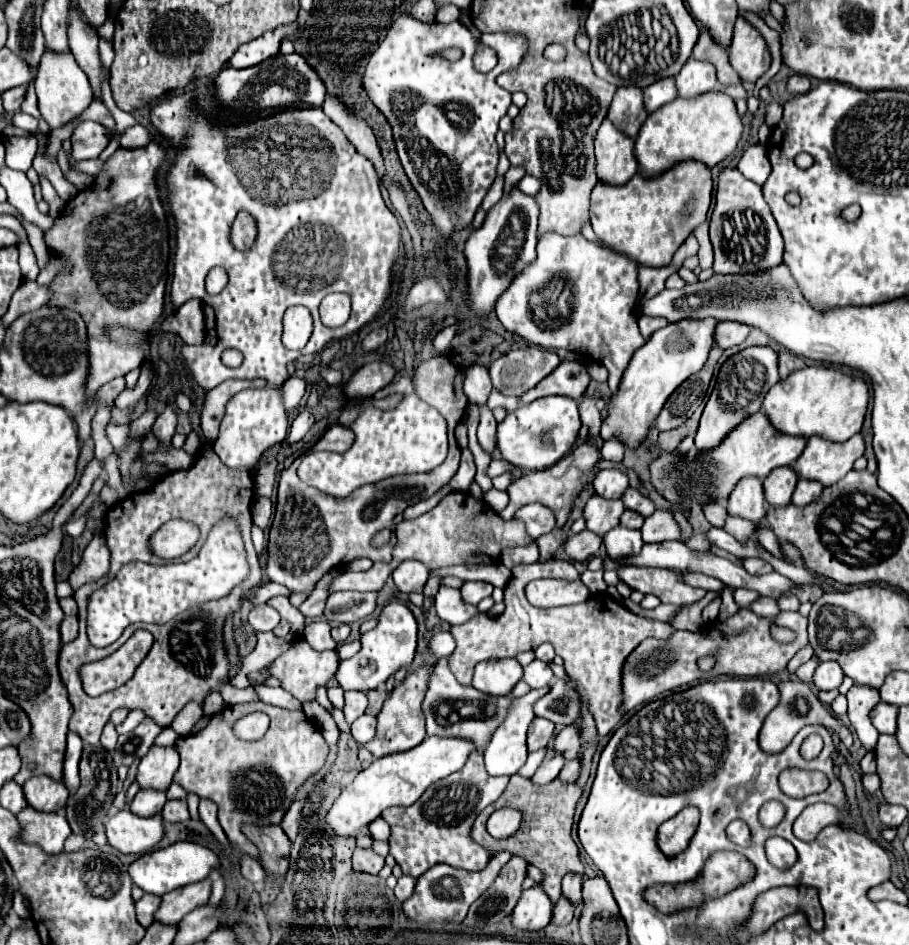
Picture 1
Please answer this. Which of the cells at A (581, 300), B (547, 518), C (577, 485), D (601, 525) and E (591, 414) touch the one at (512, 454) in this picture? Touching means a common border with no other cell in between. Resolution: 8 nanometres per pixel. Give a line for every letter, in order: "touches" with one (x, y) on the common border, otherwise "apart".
A: apart
B: apart
C: touches (554, 463)
D: apart
E: touches (578, 412)

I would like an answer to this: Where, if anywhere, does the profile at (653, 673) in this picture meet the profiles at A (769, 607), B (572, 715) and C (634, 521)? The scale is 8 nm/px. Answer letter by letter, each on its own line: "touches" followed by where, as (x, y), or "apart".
A: touches (765, 617)
B: apart
C: apart

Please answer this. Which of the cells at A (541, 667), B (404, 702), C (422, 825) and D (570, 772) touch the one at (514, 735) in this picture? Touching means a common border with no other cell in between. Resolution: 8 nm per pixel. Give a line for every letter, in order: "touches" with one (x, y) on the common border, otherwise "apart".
A: touches (541, 687)
B: apart
C: touches (487, 770)
D: apart

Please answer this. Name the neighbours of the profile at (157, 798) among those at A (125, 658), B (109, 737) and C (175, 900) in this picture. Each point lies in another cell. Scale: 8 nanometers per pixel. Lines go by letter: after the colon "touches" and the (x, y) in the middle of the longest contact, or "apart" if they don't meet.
A: apart
B: apart
C: apart

